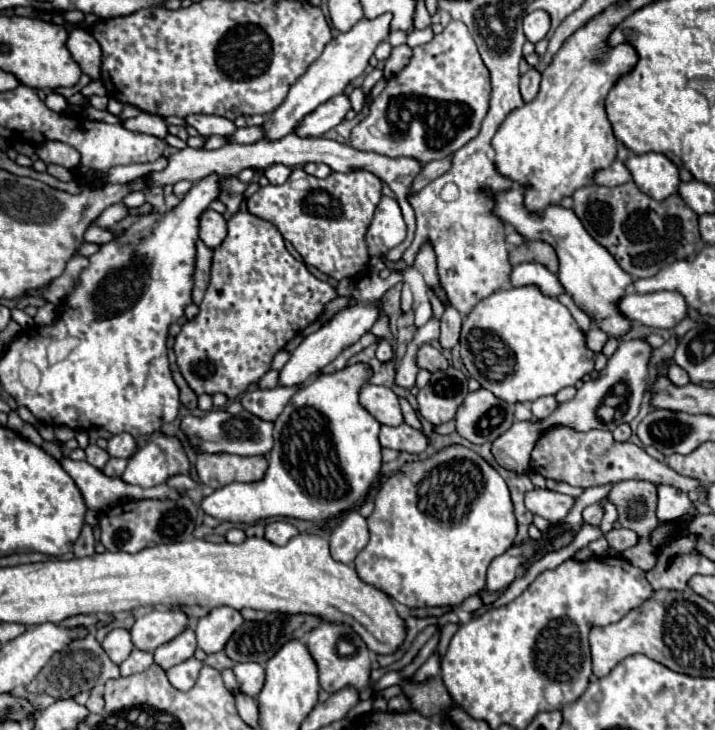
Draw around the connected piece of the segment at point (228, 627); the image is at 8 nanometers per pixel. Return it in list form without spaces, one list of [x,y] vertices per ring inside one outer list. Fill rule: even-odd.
[[[217,607],[207,617],[201,617],[197,621],[195,633],[197,633],[197,645],[207,655],[219,653],[225,647],[225,641],[235,633],[235,629],[243,623],[243,617],[237,609],[229,607]]]

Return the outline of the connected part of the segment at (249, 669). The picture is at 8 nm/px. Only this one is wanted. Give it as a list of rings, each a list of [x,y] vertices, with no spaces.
[[[235,663],[233,671],[239,691],[249,697],[257,697],[265,683],[265,669],[259,663]]]

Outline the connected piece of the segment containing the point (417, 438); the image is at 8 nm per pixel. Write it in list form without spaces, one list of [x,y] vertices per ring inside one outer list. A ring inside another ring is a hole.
[[[401,423],[397,427],[381,425],[379,441],[383,447],[389,447],[389,449],[383,449],[383,463],[397,459],[397,455],[393,455],[391,449],[407,451],[407,453],[423,453],[427,447],[427,437],[423,435],[423,431],[413,429],[407,423]]]

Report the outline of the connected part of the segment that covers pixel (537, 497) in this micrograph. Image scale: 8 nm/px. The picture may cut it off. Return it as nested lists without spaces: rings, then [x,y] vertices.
[[[533,489],[525,495],[525,505],[533,515],[541,515],[543,519],[557,523],[561,521],[573,507],[575,497],[555,493],[549,489]]]

